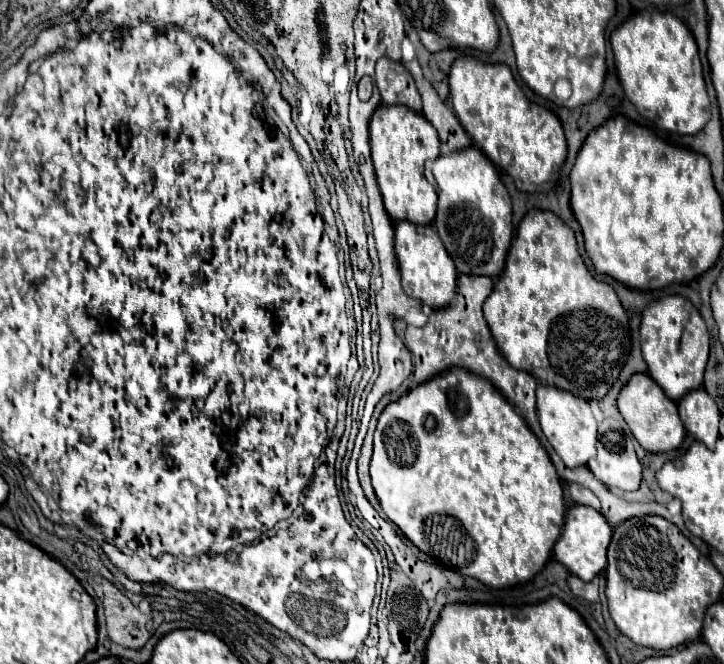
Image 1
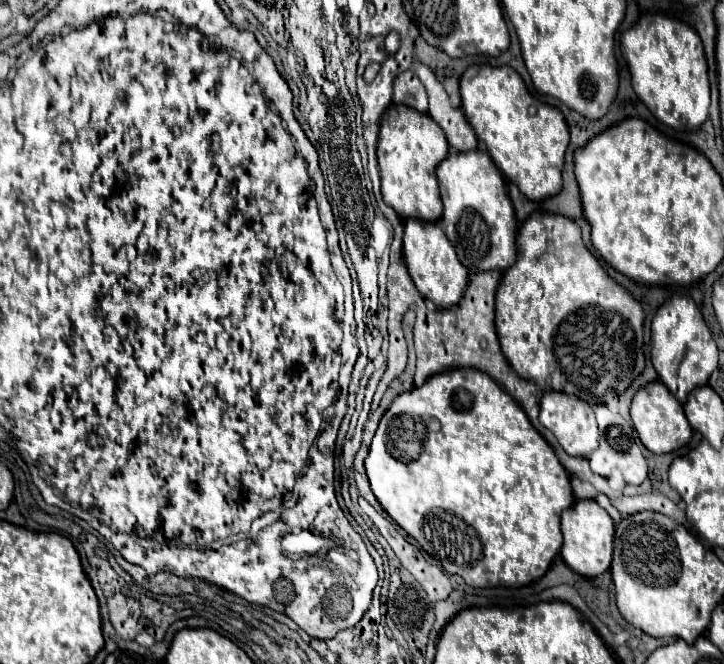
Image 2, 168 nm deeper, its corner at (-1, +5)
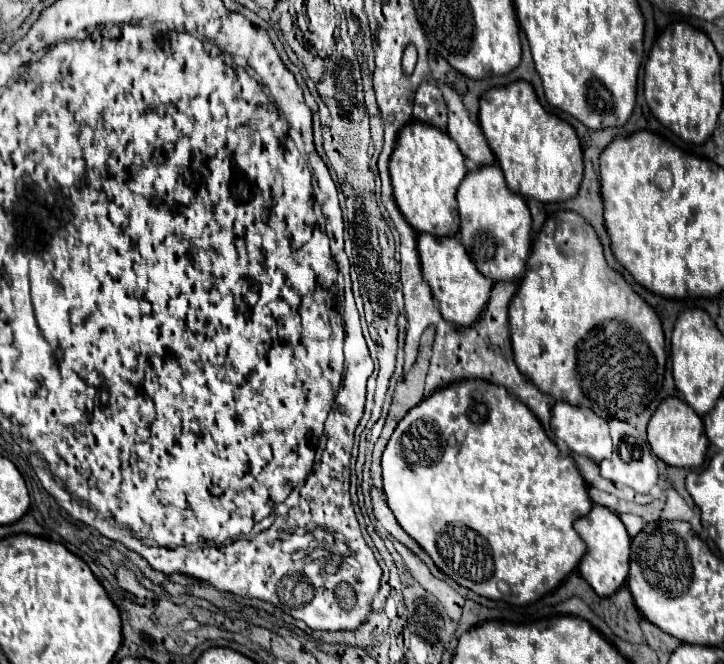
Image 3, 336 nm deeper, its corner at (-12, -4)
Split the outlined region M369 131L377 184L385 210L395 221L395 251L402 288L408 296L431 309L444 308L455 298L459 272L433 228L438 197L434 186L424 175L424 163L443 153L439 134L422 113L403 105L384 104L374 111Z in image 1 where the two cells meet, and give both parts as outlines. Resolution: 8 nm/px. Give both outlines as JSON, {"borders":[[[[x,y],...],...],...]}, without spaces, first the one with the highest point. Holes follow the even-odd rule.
{"borders":[[[[403,105],[378,106],[369,122],[371,157],[376,173],[377,184],[383,199],[385,210],[388,216],[395,223],[400,221],[413,222],[418,225],[431,225],[437,211],[436,190],[428,182],[424,175],[424,163],[441,156],[443,148],[439,140],[439,134],[426,120],[422,113],[409,110]]],[[[413,222],[395,223],[395,251],[401,272],[401,285],[408,296],[427,304],[431,309],[450,305],[455,298],[459,272],[433,225]]]]}

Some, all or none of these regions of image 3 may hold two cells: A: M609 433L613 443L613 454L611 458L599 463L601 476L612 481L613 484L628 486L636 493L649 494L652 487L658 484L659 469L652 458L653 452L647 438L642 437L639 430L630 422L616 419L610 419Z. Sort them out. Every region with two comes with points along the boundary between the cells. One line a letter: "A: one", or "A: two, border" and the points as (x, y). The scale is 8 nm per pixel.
A: one

